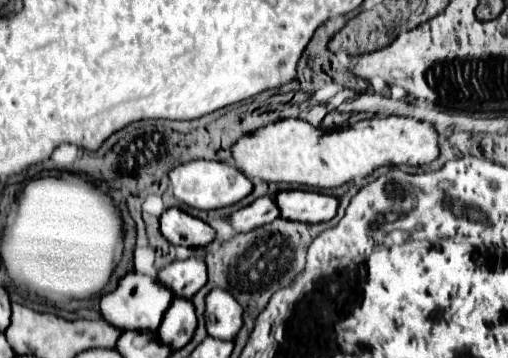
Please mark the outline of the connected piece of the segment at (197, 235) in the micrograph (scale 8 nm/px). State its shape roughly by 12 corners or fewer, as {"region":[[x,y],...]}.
{"region":[[181,209],[161,215],[161,233],[173,245],[209,245],[215,231]]}

